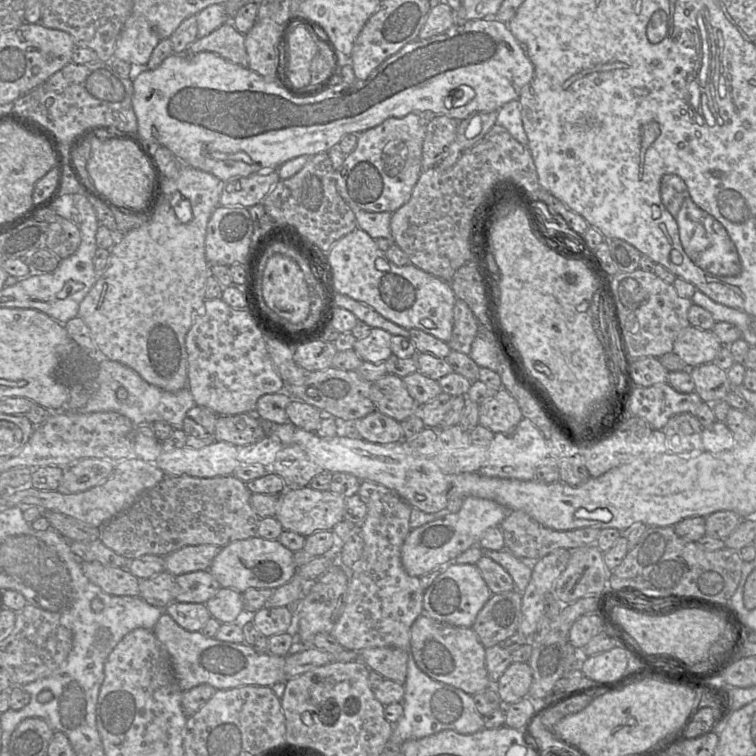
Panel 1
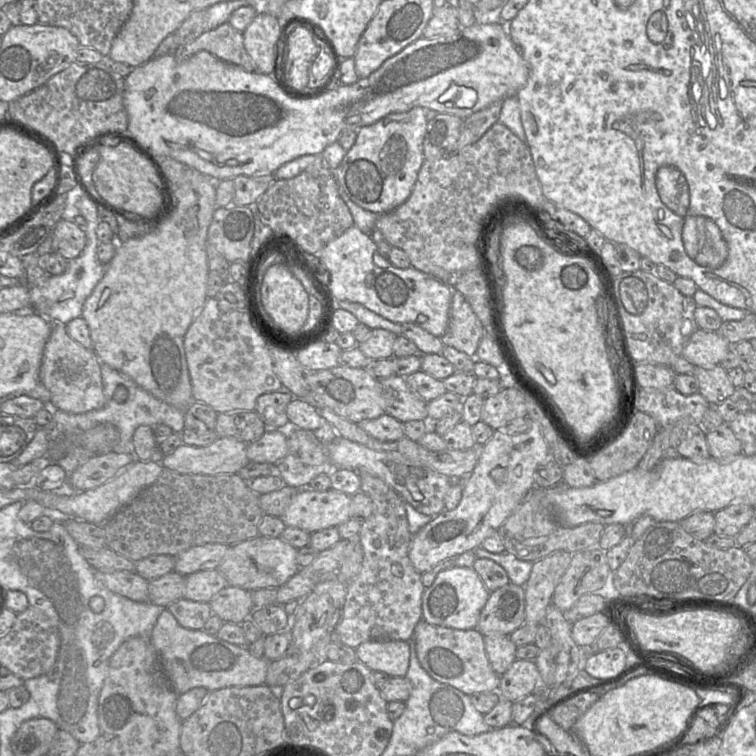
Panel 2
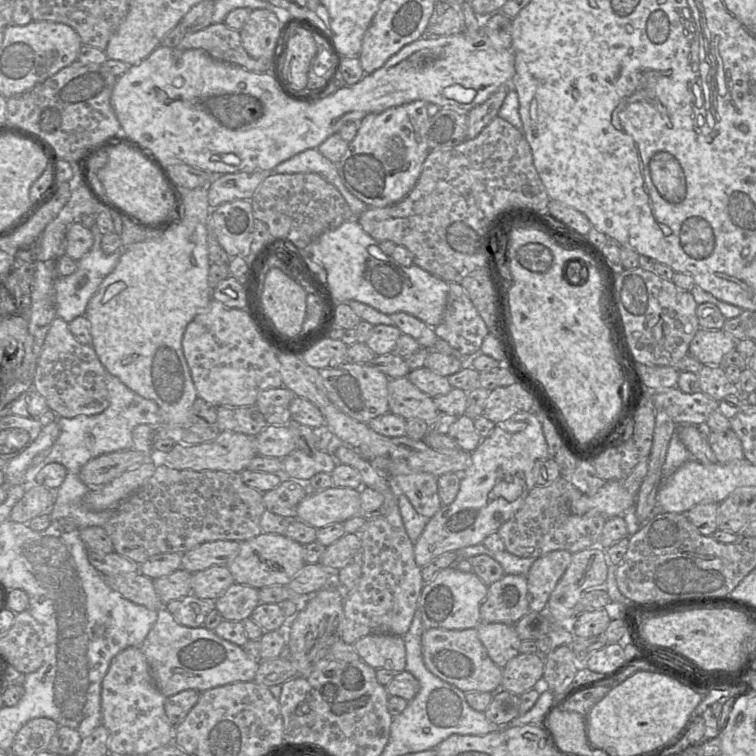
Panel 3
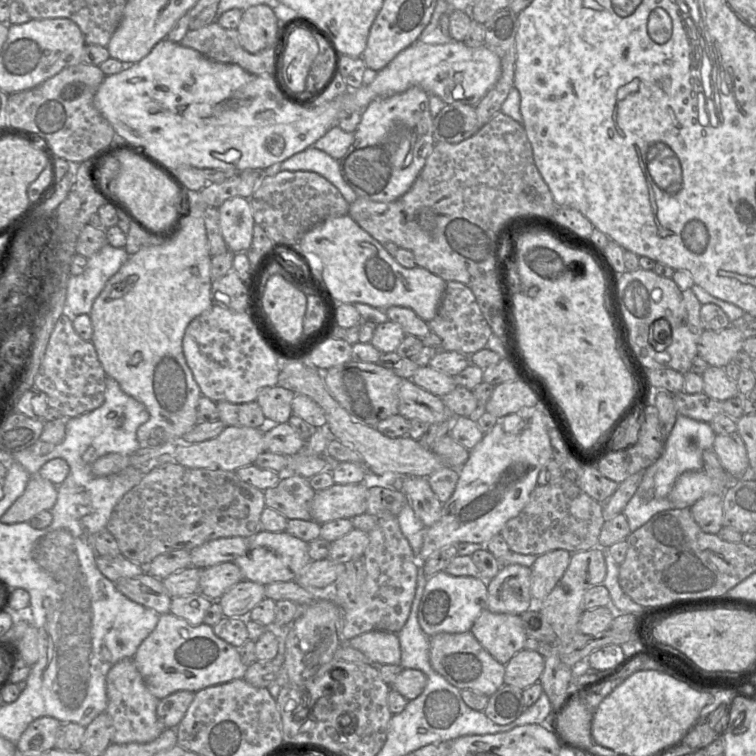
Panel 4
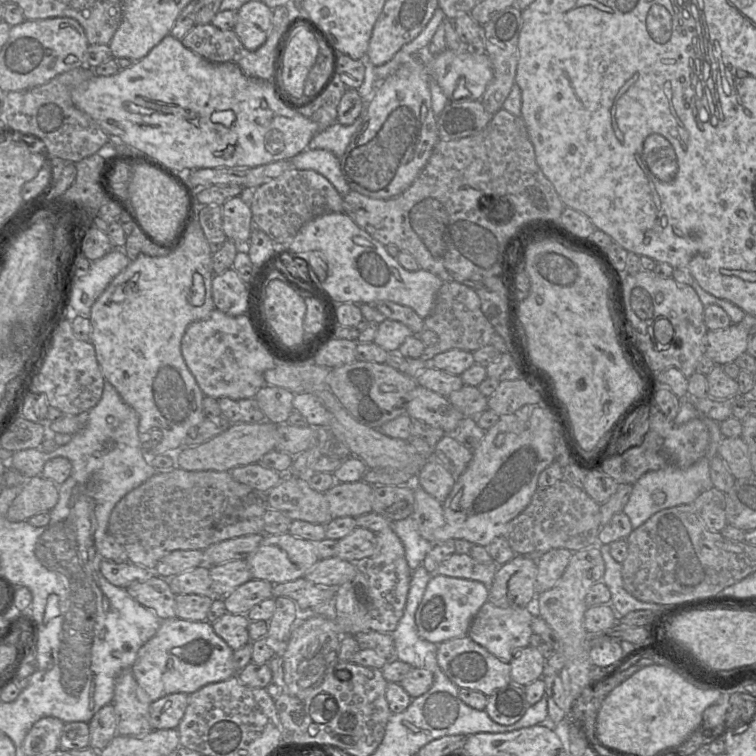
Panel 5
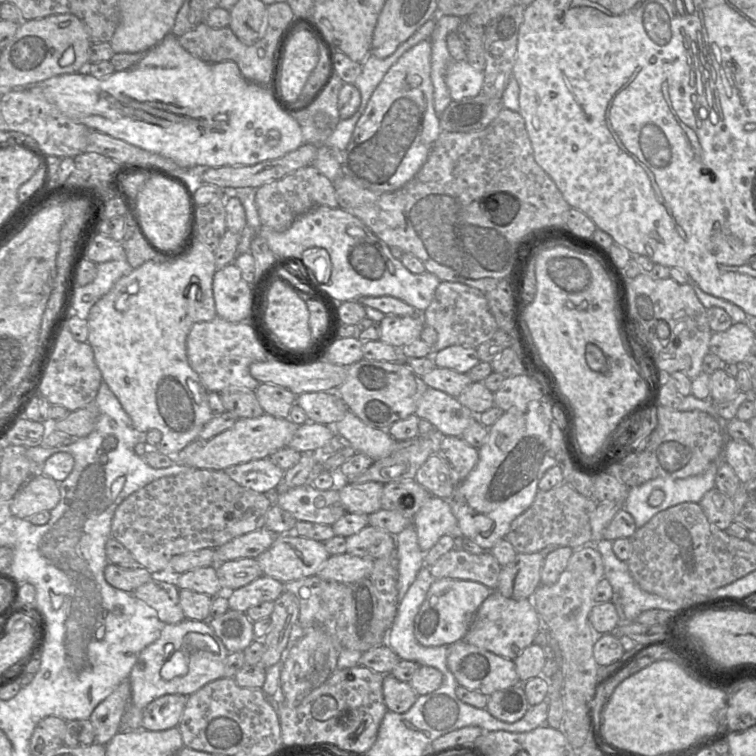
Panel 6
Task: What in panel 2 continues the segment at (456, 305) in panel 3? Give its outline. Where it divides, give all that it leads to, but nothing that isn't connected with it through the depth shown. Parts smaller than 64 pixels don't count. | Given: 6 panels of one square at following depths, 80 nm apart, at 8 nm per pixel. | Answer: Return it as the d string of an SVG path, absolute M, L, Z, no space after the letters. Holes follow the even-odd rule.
M453 288L449 324L445 334L440 337L442 343L475 357L479 342L484 335L485 328L472 307L466 298Z

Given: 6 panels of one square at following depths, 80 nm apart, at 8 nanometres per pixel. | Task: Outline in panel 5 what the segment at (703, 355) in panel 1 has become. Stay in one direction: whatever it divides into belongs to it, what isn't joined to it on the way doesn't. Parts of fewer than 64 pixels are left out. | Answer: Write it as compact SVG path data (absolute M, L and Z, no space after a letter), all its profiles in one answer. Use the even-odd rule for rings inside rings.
M732 323L729 327L708 330L706 335L706 354L717 365L734 362L746 352L750 334L740 325Z

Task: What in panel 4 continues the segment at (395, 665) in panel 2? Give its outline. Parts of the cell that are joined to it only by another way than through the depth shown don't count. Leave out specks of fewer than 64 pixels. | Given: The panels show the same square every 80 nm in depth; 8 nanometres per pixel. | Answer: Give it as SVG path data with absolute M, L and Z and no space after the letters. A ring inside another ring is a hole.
M372 630L349 640L348 645L364 653L374 665L398 665L401 650L397 633Z

